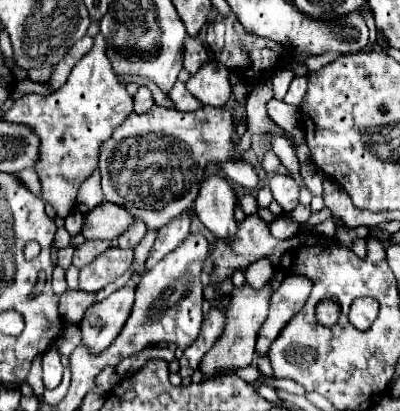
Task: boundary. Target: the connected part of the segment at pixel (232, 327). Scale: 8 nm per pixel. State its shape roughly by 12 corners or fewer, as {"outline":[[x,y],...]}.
{"outline":[[233,289],[221,341],[201,359],[203,377],[255,357],[273,289]]}

